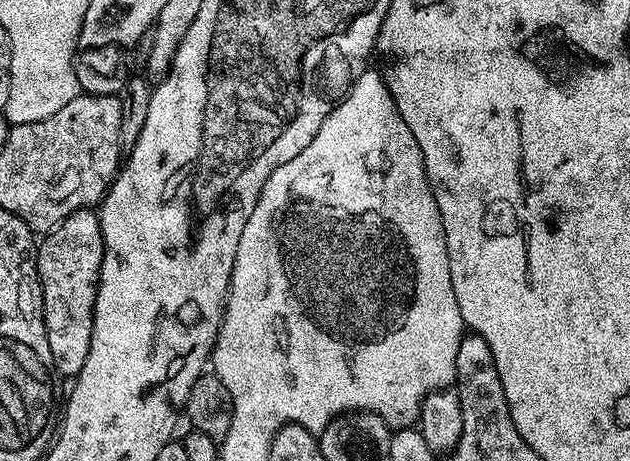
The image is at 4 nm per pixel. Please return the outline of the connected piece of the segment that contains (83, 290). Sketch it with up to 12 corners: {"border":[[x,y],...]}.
{"border":[[80,208],[36,249],[56,375],[91,348],[101,218]]}

